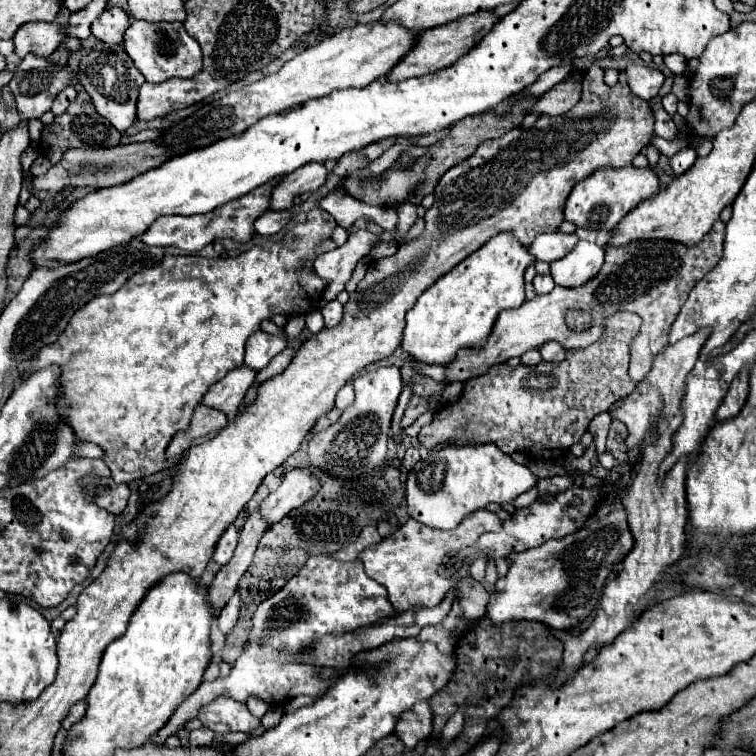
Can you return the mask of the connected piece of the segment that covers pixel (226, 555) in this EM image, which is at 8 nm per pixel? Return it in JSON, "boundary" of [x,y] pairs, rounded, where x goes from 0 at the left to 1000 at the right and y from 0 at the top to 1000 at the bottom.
{"boundary":[[[303,696],[303,698],[298,701],[298,706],[290,712],[287,725],[284,725],[284,733],[282,733],[282,741],[284,741],[290,749],[295,749],[295,746],[300,746],[300,743],[306,741],[308,730],[311,730],[311,722],[313,722],[313,709],[316,709],[313,698],[311,698],[311,696]]]}

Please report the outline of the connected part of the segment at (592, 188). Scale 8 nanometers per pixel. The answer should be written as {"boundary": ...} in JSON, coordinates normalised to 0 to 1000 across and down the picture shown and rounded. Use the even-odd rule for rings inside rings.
{"boundary":[[[840,220],[795,222],[758,246],[747,270],[747,291],[769,302],[798,304],[803,302],[806,288],[806,304],[811,304],[829,280],[835,280],[848,265],[861,262],[869,254],[872,254],[872,235],[861,222],[840,222]]]}

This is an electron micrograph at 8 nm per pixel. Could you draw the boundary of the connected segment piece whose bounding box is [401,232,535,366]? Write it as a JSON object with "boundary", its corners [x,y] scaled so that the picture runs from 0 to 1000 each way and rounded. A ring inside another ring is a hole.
{"boundary":[[[663,307],[652,312],[552,394],[549,405],[538,413],[533,463],[554,479],[589,484],[602,474],[607,460],[631,460],[642,455],[660,413],[692,402],[692,362],[705,347],[708,341],[700,328],[684,320],[679,310]]]}

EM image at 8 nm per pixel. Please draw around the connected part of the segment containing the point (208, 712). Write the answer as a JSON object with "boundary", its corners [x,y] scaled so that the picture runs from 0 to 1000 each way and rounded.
{"boundary":[[[284,923],[266,942],[269,958],[287,971],[298,968],[332,968],[343,963],[343,952],[327,939],[321,929],[311,929],[308,923]]]}

